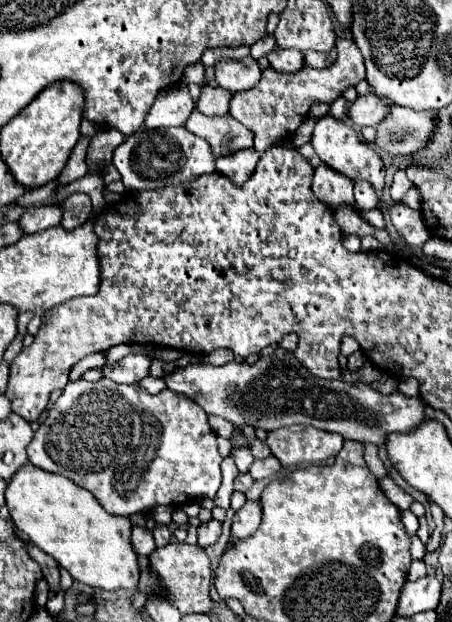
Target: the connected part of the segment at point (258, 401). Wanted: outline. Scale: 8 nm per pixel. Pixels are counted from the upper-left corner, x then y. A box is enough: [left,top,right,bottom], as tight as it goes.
[162,349,426,447]

